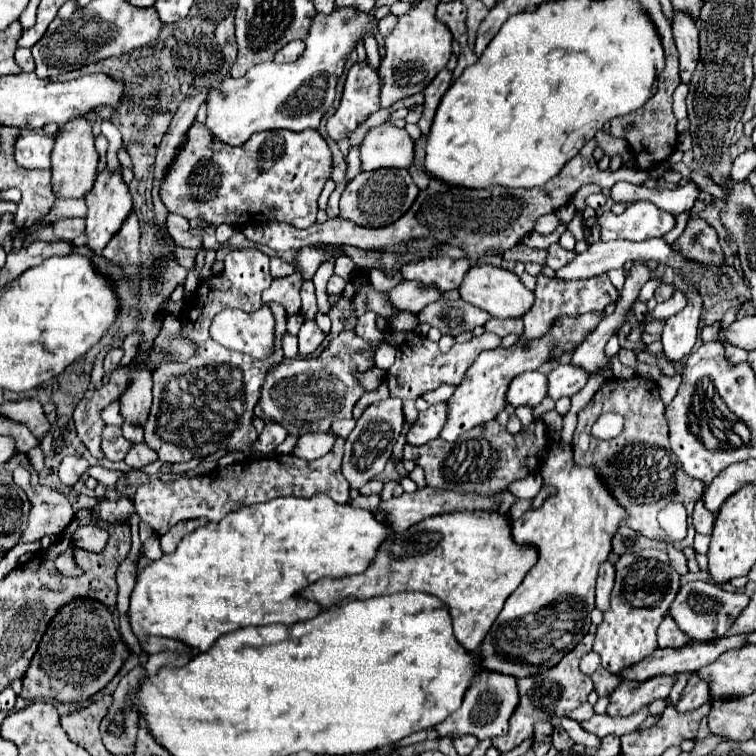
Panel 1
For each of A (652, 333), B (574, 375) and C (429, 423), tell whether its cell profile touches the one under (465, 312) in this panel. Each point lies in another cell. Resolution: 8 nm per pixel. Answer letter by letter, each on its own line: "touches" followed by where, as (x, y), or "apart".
A: apart
B: apart
C: apart

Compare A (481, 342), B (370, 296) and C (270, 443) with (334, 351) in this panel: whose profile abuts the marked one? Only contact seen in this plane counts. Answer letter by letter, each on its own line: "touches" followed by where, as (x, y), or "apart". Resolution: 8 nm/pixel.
A: touches (363, 338)
B: apart
C: touches (282, 425)

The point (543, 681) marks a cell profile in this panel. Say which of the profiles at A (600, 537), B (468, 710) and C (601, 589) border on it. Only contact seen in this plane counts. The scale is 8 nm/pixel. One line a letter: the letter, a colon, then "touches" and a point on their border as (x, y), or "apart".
A: touches (558, 663)
B: touches (512, 713)
C: apart

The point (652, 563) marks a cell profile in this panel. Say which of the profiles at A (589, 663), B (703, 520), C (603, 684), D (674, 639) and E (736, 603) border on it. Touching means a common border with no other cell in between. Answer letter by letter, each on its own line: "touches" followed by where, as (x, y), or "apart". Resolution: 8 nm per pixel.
A: touches (598, 656)
B: apart
C: touches (608, 670)
D: touches (657, 630)
E: touches (673, 600)

